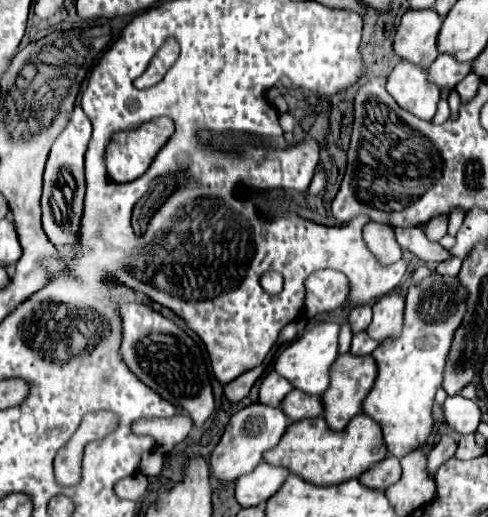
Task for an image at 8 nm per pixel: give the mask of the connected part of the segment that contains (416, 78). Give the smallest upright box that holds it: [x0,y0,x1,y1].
[387,60,439,120]

